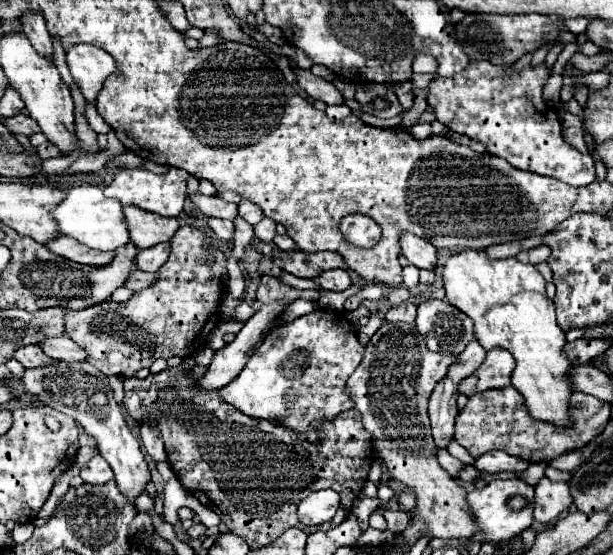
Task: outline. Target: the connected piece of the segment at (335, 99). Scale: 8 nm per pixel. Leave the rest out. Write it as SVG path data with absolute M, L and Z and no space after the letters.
M297 69L297 83L307 95L311 95L313 99L321 99L327 105L343 105L345 103L343 95L335 89L333 83L323 81L321 77L315 77L311 71Z

